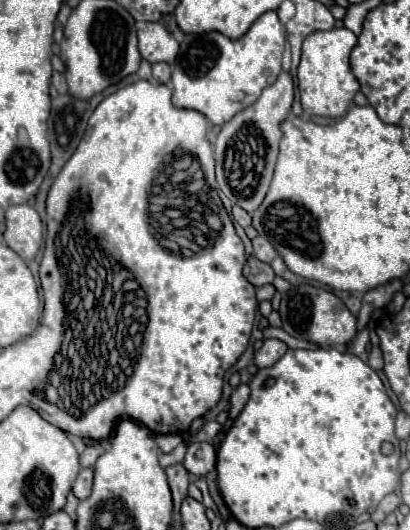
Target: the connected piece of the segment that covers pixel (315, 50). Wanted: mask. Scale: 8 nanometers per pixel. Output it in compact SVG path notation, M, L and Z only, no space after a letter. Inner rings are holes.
M331 28L313 32L305 38L301 62L297 68L297 88L301 104L309 116L341 116L349 108L353 96L359 92L359 80L351 72L349 54L357 46L357 36L349 28Z

